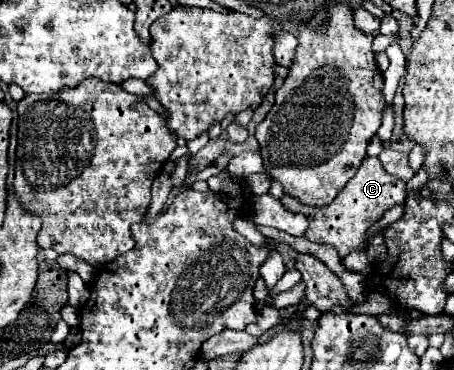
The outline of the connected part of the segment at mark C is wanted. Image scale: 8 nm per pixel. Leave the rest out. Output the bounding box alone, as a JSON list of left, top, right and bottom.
[280,157,406,259]

